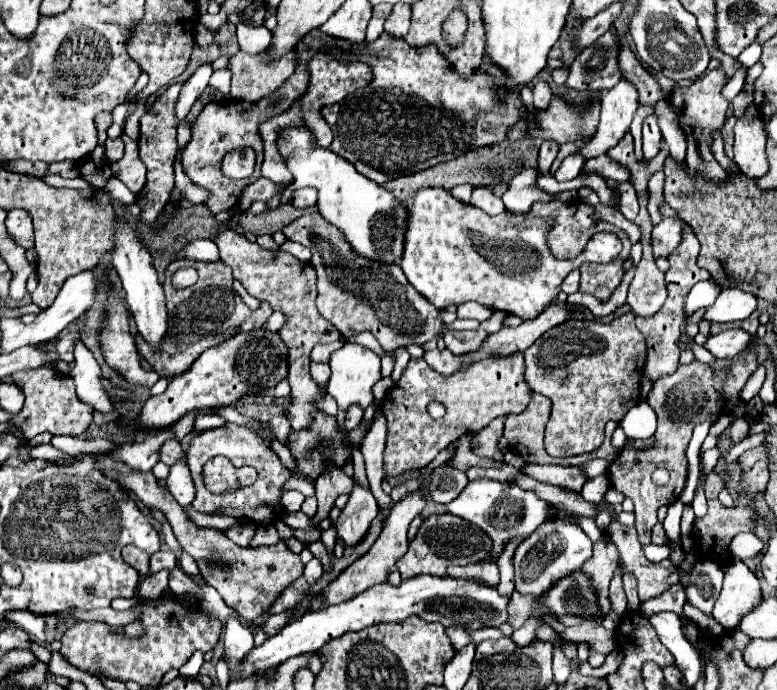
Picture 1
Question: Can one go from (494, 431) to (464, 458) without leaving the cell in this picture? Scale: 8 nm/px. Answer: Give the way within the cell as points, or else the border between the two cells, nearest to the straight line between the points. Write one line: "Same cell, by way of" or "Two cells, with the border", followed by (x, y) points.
Two cells, with the border (473, 434), (471, 450), (475, 454), (477, 454), (477, 456), (489, 457), (498, 461), (502, 461)

